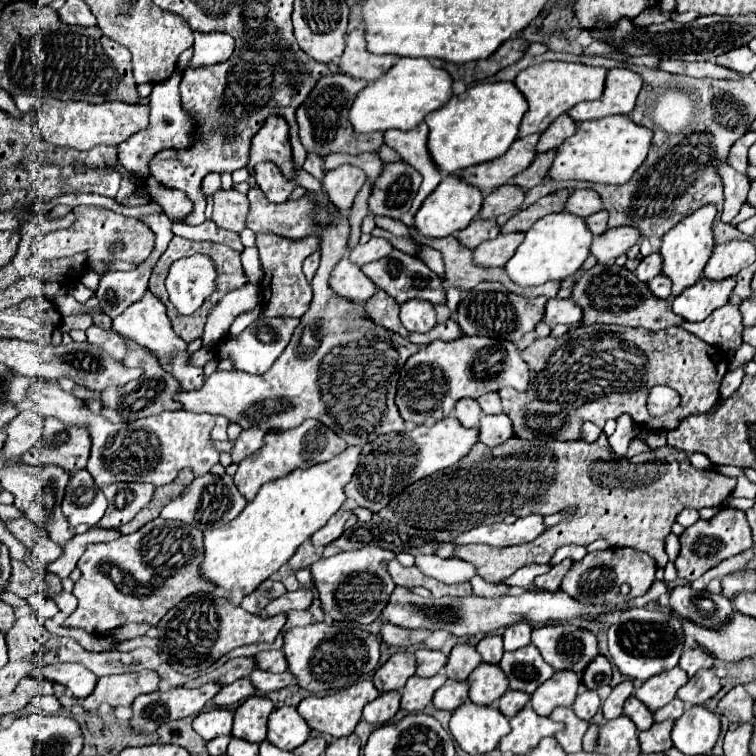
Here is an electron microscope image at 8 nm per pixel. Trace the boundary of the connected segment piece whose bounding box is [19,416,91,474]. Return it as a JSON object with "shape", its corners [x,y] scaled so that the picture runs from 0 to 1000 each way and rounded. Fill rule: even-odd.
{"shape":[[[57,550],[57,556],[54,585],[33,598],[33,603],[25,608],[49,619],[62,619],[70,614],[91,627],[110,622],[120,593],[118,571],[112,566],[89,566],[67,550]]]}

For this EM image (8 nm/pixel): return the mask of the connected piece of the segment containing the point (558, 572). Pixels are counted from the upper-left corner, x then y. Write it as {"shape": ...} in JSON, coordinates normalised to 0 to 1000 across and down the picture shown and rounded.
{"shape":[[[745,741],[742,746],[731,749],[731,751],[729,751],[729,757],[716,759],[716,762],[710,762],[710,765],[708,765],[708,775],[710,775],[710,778],[716,778],[716,780],[726,780],[726,783],[739,780],[739,772],[742,772],[742,767],[745,767],[745,759],[755,751],[755,746],[758,746],[755,741]]]}

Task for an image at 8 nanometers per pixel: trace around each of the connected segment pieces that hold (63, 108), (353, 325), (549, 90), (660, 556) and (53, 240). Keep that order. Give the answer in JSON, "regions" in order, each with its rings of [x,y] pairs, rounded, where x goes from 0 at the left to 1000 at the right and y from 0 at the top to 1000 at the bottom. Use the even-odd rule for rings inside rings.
{"regions":[[[[57,130],[49,140],[49,164],[54,175],[62,180],[62,188],[75,193],[91,193],[99,198],[118,198],[123,193],[157,193],[184,172],[197,164],[197,139],[160,138],[160,135],[139,135],[139,138],[118,138],[118,135],[83,135],[73,130]]],[[[358,153],[332,188],[329,220],[353,212],[364,214],[380,238],[401,246],[406,259],[419,270],[419,296],[425,296],[425,352],[411,373],[414,399],[406,415],[398,421],[398,429],[393,431],[382,458],[364,476],[356,492],[332,497],[319,489],[287,489],[269,505],[263,516],[239,516],[234,524],[229,524],[229,529],[234,529],[247,545],[298,550],[321,569],[382,569],[401,561],[406,553],[417,553],[433,566],[440,566],[440,571],[446,571],[459,587],[470,590],[483,590],[512,571],[533,571],[536,558],[522,537],[522,513],[530,484],[554,463],[554,458],[493,429],[483,421],[480,402],[451,397],[435,381],[433,370],[443,349],[459,336],[462,294],[446,275],[438,272],[425,251],[425,241],[409,228],[390,222],[382,193],[382,167],[369,153]],[[475,450],[501,450],[501,455],[475,455]]],[[[718,82],[694,90],[684,98],[679,111],[687,116],[687,122],[694,124],[694,132],[700,138],[692,161],[687,167],[687,183],[694,183],[700,177],[716,177],[726,169],[726,164],[755,146],[761,138],[774,132],[790,132],[800,116],[800,90],[774,87],[774,85],[750,85],[750,82]]],[[[795,574],[790,585],[739,585],[739,582],[689,582],[689,579],[673,579],[668,587],[657,593],[644,593],[639,587],[628,587],[623,598],[610,606],[604,614],[599,614],[591,622],[575,624],[573,630],[554,635],[536,646],[530,653],[525,653],[504,677],[501,683],[517,693],[541,693],[546,698],[557,701],[594,701],[594,704],[612,704],[620,698],[628,698],[631,693],[652,693],[663,690],[671,680],[734,680],[745,677],[750,672],[761,672],[755,683],[742,688],[734,701],[724,698],[710,714],[687,720],[687,722],[671,722],[671,725],[655,725],[655,722],[610,722],[610,728],[599,728],[599,738],[610,738],[631,751],[631,759],[644,770],[663,770],[673,765],[679,757],[697,746],[724,746],[737,725],[747,720],[769,720],[779,722],[790,712],[800,712],[811,725],[832,722],[848,730],[856,730],[866,738],[872,751],[880,751],[885,743],[877,714],[888,704],[888,696],[896,685],[896,680],[903,672],[919,672],[927,675],[933,669],[954,669],[959,659],[970,651],[975,635],[962,632],[943,622],[919,622],[911,611],[911,603],[896,593],[877,590],[869,595],[851,598],[835,608],[824,606],[816,608],[808,598],[808,590],[803,585],[803,577]]],[[[104,272],[97,278],[102,294],[91,304],[78,304],[62,310],[61,344],[89,341],[97,336],[115,336],[115,347],[147,347],[147,344],[165,344],[176,349],[187,349],[202,331],[205,310],[184,291],[168,288],[160,280],[131,275],[131,272]]]]}

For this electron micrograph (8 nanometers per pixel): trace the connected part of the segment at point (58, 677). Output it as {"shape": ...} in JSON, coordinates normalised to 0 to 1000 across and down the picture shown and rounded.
{"shape":[[[70,878],[70,881],[49,884],[41,889],[41,897],[83,905],[89,915],[99,923],[118,921],[118,915],[123,915],[128,905],[128,894],[107,878]]]}

